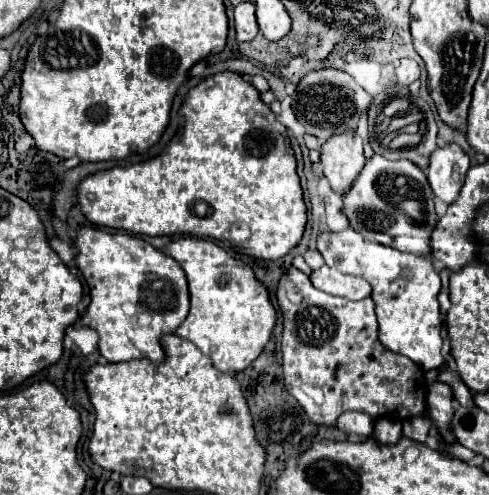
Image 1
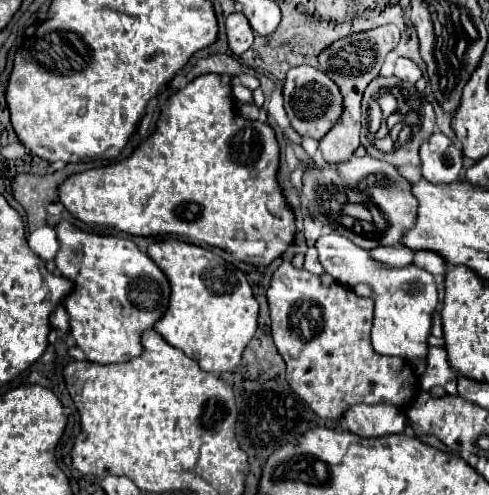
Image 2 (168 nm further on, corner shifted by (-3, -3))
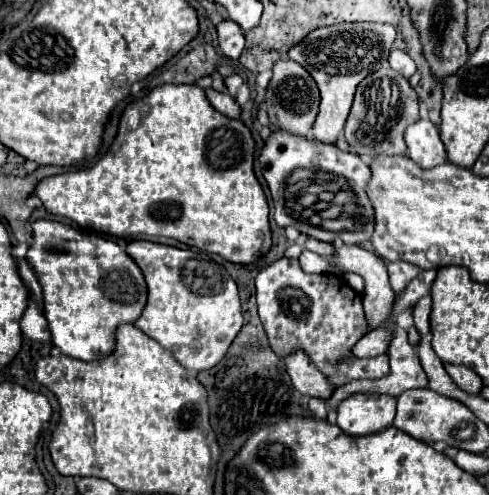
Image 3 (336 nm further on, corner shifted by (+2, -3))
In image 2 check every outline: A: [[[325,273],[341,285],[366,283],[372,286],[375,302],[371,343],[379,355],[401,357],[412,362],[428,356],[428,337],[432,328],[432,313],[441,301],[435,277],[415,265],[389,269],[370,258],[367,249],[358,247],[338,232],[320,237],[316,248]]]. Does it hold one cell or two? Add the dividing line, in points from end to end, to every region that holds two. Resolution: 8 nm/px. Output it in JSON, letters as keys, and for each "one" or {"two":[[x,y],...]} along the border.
{"A":"one"}

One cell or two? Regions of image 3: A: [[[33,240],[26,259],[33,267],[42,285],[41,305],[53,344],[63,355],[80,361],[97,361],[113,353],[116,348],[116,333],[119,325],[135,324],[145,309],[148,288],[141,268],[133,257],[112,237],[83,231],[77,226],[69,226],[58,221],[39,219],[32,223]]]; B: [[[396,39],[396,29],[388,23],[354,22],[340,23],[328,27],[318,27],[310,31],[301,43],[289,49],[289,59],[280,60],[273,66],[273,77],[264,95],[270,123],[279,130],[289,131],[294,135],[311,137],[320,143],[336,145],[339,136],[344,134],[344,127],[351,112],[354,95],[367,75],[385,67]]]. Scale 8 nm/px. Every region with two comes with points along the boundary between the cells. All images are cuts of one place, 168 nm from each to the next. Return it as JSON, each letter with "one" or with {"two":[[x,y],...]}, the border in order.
{"A":"one","B":{"two":[[289,58],[298,62],[315,80],[318,86],[320,98],[310,135]]}}

